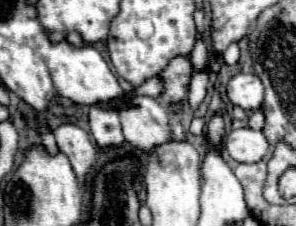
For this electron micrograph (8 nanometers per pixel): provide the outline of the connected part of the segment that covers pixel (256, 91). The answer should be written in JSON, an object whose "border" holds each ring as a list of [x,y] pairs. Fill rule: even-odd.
{"border":[[[237,74],[227,86],[231,104],[241,106],[245,112],[257,110],[263,104],[263,82],[257,74]]]}

